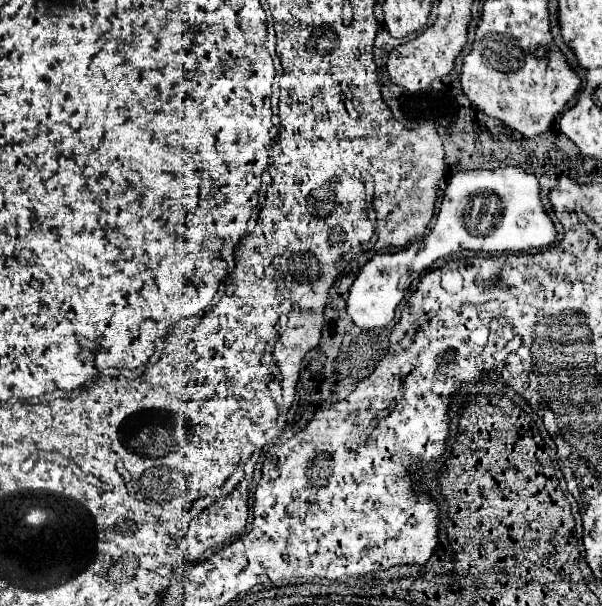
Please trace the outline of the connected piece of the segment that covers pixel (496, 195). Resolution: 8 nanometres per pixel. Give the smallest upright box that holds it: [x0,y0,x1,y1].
[346,167,556,329]

